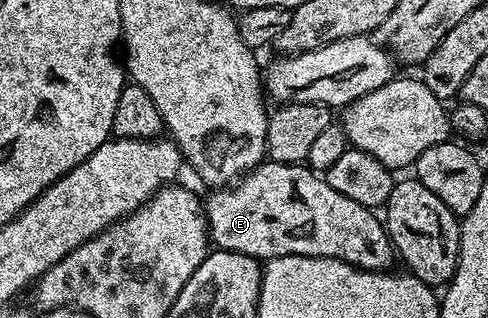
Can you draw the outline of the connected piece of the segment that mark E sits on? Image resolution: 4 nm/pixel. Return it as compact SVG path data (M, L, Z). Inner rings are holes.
M264 160L234 184L212 189L210 193L205 198L207 233L210 241L220 250L241 252L260 260L294 254L310 258L336 258L361 270L384 272L392 269L391 261L396 261L397 251L387 234L384 219L380 215L378 218L372 207L357 204L357 200L349 200L349 196L341 196L341 192L329 188L326 177L306 165Z

